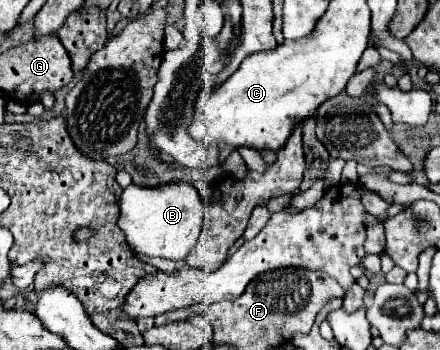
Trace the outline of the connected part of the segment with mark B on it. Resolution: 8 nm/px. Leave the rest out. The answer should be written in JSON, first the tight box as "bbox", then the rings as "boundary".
{"bbox":[119,185,205,261],"boundary":[[[129,185],[119,199],[119,227],[123,229],[129,247],[137,255],[153,255],[167,261],[183,261],[197,245],[205,229],[205,205],[195,187],[175,185],[143,189]]]}

